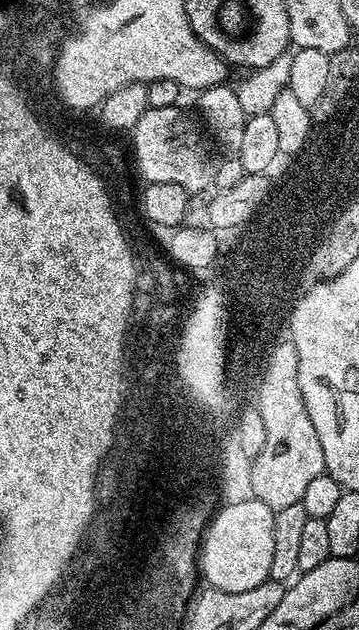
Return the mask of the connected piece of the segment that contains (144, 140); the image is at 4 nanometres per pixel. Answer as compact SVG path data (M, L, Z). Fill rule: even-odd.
M181 106L168 109L147 108L132 130L132 163L133 166L134 163L138 166L138 171L146 183L180 185L187 193L195 193L194 191L202 191L206 186L211 186L212 163L206 160L202 135L198 132L199 124L194 124L182 110Z

